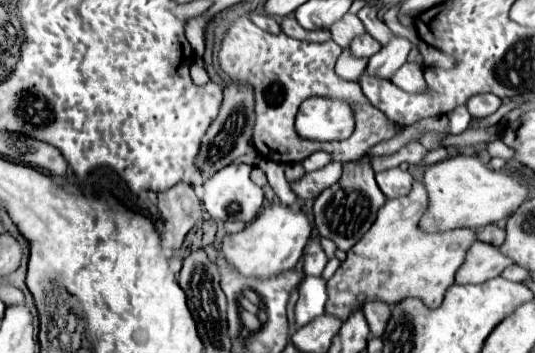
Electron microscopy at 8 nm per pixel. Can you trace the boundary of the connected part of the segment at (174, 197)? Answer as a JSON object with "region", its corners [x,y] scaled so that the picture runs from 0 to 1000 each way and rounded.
{"region":[[[338,513],[327,530],[297,547],[297,598],[323,660],[323,700],[335,705],[350,654],[379,615],[379,581],[357,518]]]}

